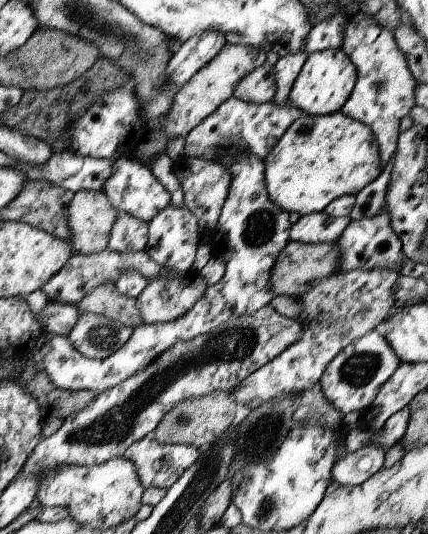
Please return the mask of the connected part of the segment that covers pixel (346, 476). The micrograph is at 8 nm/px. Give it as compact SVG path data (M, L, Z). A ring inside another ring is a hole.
M367 444L339 458L331 468L331 478L341 485L362 485L383 468L386 450L377 444Z

